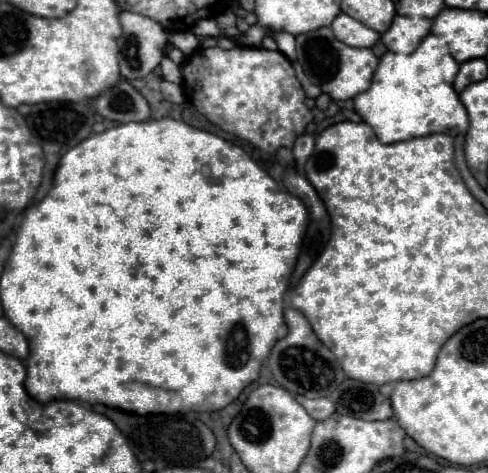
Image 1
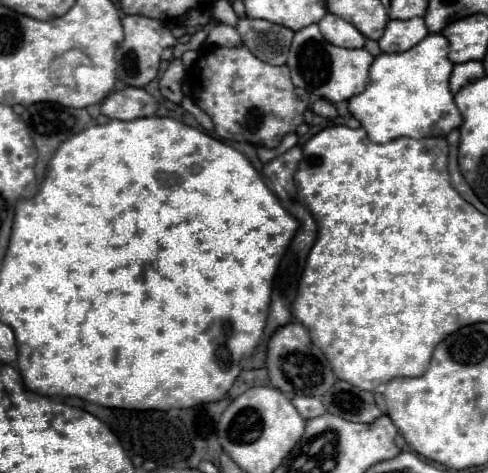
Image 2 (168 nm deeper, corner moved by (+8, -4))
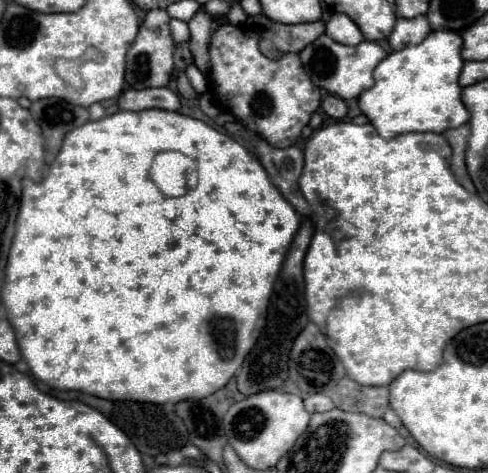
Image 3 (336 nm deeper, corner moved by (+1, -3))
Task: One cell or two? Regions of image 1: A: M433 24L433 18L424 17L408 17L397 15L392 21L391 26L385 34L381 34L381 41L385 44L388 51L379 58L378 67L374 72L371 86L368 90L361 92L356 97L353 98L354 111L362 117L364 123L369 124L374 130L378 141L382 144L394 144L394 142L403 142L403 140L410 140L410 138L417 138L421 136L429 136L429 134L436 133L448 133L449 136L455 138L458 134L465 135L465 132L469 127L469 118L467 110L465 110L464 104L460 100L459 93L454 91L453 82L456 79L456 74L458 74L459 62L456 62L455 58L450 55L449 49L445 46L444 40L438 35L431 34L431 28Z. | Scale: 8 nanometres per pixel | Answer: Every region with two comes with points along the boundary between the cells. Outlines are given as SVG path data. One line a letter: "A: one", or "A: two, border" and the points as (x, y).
A: two, border (430, 34), (428, 33), (410, 53), (388, 51)

